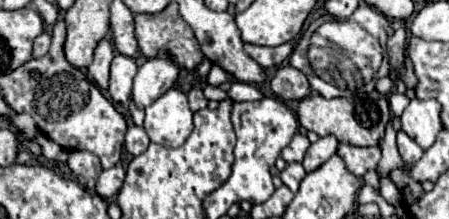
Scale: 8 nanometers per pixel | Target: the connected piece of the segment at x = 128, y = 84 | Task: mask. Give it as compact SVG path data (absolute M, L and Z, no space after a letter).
M116 55L110 67L110 85L108 93L116 103L128 105L130 103L130 93L132 93L132 81L138 71L138 65L132 57L126 55Z

